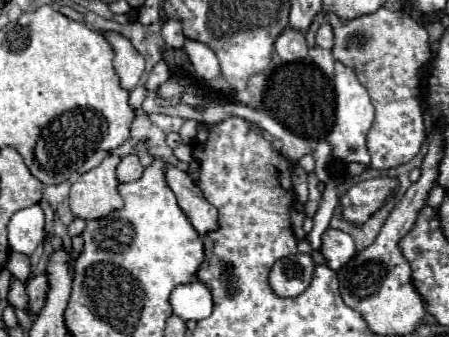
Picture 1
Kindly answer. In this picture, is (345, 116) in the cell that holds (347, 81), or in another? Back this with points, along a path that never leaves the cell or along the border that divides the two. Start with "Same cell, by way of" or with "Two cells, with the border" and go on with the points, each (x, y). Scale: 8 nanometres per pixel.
Same cell, by way of (344, 98)

